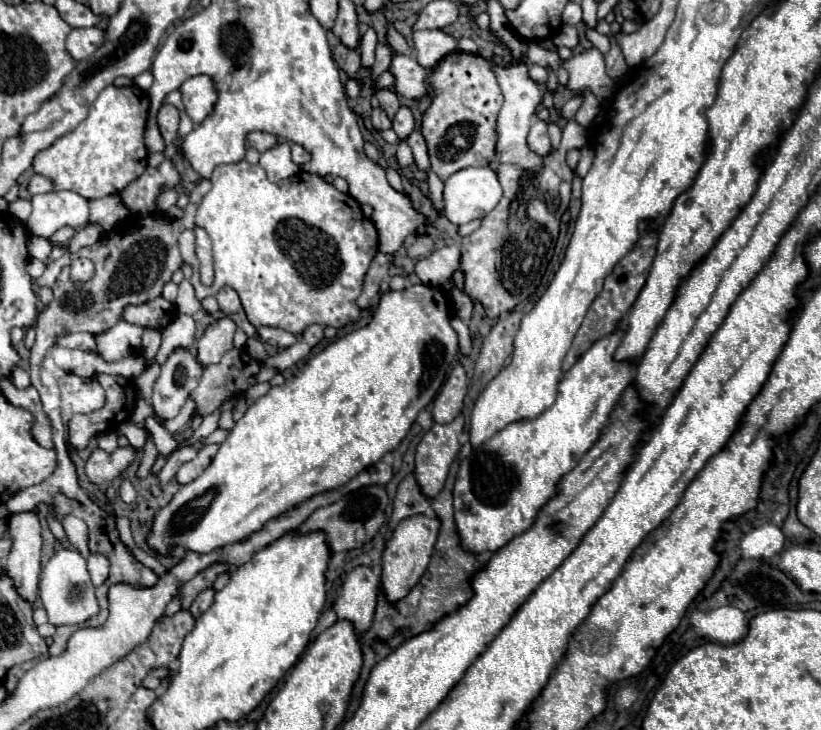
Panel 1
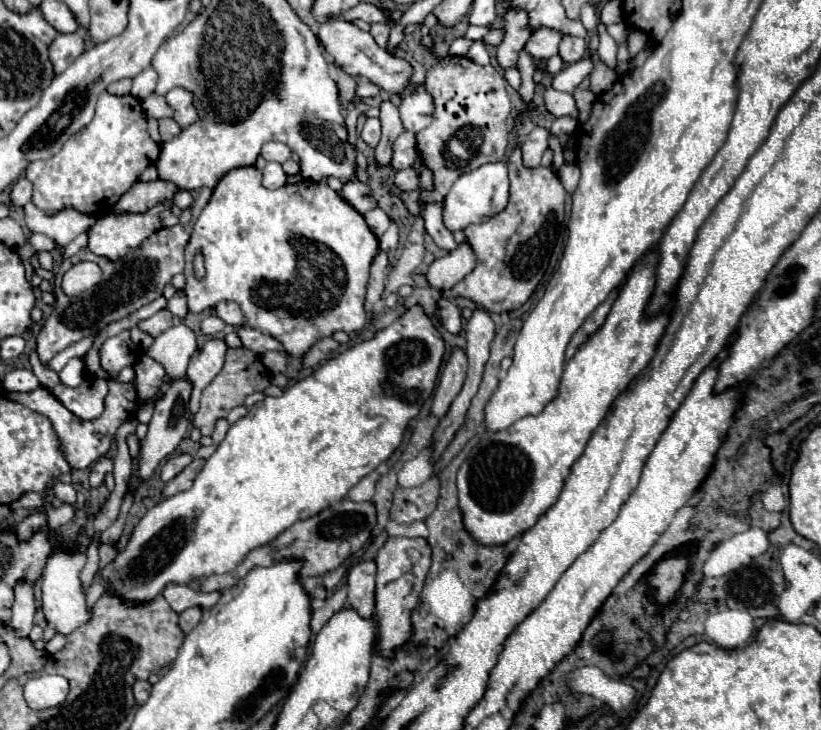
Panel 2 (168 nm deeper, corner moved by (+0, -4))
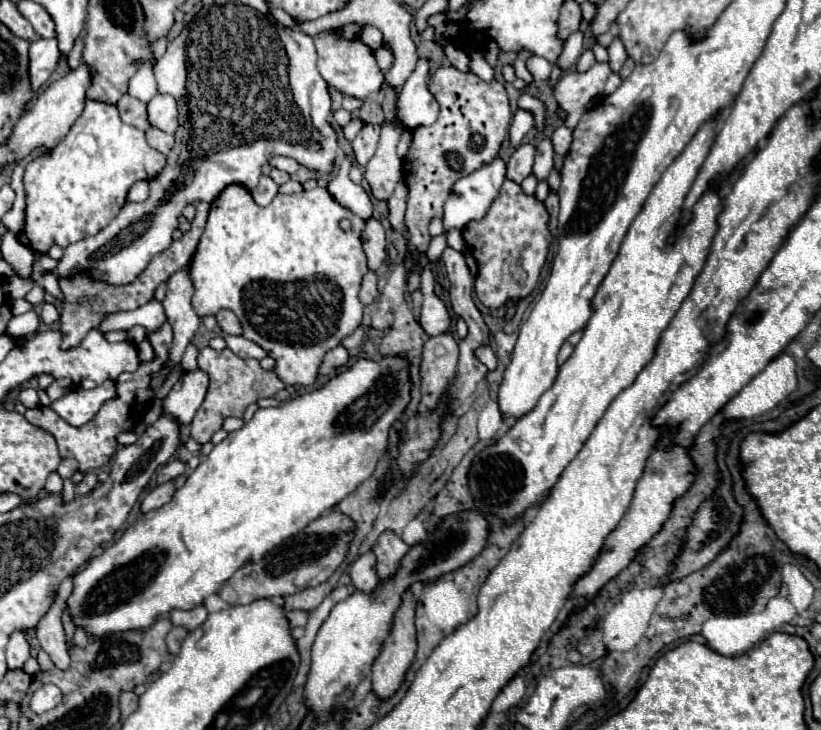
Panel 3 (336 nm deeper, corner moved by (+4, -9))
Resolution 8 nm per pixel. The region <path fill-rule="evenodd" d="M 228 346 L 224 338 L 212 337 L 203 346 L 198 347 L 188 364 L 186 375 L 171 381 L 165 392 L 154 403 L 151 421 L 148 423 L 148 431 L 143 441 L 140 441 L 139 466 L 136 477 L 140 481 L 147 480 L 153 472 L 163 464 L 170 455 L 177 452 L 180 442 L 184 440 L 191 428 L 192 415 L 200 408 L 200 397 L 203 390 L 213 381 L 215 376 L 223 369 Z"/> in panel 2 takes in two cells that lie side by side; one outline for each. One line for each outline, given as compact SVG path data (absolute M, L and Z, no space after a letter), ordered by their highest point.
M212 337L203 346L198 347L191 356L185 377L193 384L190 396L190 411L195 415L200 408L203 390L223 369L228 346L224 338Z
M185 376L171 381L167 392L165 392L154 403L151 421L148 423L148 431L143 441L140 441L139 466L136 477L140 481L147 480L153 472L163 464L170 455L177 452L180 442L184 440L191 428L192 412L190 411L190 396L193 384Z

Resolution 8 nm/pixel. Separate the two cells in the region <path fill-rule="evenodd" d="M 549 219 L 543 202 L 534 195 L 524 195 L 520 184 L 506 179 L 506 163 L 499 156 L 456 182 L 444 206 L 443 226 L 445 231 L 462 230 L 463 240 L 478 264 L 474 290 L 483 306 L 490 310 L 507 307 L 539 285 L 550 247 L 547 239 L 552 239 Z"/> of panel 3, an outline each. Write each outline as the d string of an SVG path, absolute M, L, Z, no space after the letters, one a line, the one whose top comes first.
M497 156L488 165L483 165L477 171L457 181L452 189L452 196L448 197L448 201L444 206L442 220L445 231L454 228L462 230L469 222L478 221L485 217L505 180L506 163L501 157Z
M506 179L485 217L462 229L463 240L478 264L474 290L483 306L490 310L507 307L510 302L527 297L539 285L550 247L547 239L552 239L549 219L543 202L534 195L524 195L520 184Z

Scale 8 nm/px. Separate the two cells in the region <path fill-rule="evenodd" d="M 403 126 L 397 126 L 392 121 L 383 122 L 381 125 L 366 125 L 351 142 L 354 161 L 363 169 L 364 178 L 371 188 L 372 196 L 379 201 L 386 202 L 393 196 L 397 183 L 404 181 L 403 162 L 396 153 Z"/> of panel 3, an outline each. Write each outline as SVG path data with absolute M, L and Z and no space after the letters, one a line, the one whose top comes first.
M392 121L380 125L379 144L373 158L363 168L364 178L371 188L372 196L386 202L393 196L397 183L404 181L403 162L396 153L403 126Z
M366 125L356 135L354 141L351 142L354 161L360 168L365 168L367 163L375 155L381 134L380 125Z

